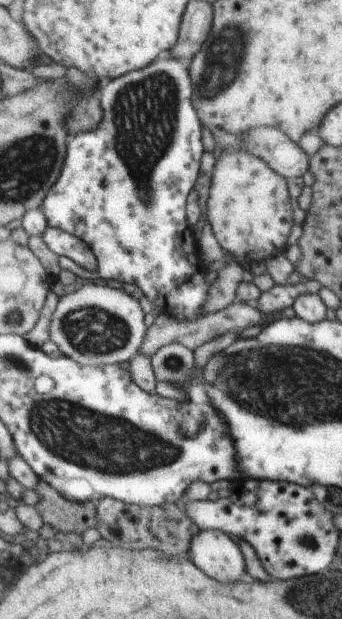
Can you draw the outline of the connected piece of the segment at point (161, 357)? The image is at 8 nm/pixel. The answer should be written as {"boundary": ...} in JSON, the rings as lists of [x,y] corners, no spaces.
{"boundary":[[[182,343],[159,348],[152,355],[152,366],[159,381],[167,381],[181,391],[203,387],[204,369],[195,367],[195,353]]]}

